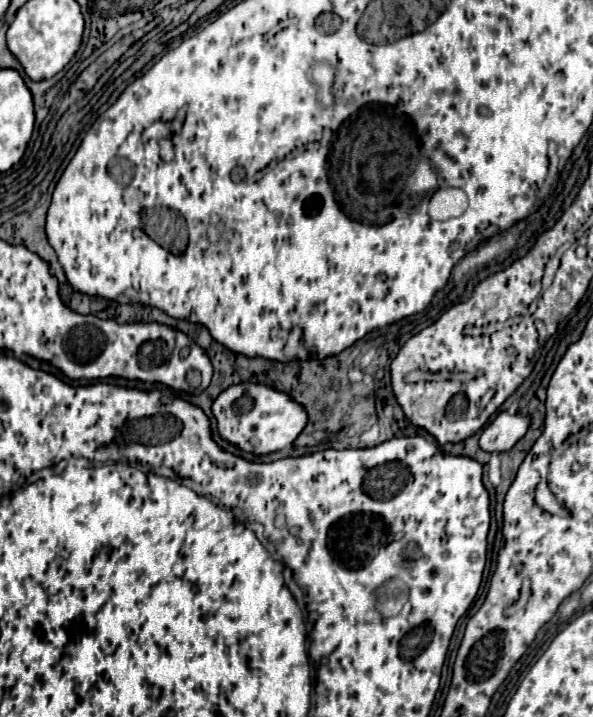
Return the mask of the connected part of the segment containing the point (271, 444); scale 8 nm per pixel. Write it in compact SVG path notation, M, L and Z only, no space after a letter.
M240 383L224 389L212 403L212 413L216 417L220 437L252 455L268 455L292 445L308 423L308 415L302 405L292 401L286 393L256 383Z

